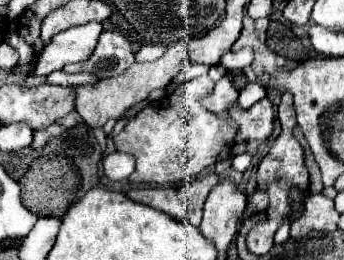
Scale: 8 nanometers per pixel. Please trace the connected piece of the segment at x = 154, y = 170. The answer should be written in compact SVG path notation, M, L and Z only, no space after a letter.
M209 76L189 80L183 84L181 92L145 106L127 122L123 132L113 138L119 152L135 156L135 172L129 176L133 184L171 184L193 178L227 156L231 158L243 152L255 154L257 148L271 136L275 114L269 100L259 100L247 112L233 106L231 118L221 120L199 104L199 100L211 92L213 80Z

